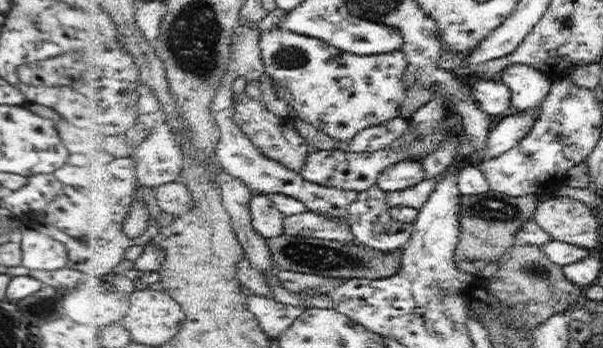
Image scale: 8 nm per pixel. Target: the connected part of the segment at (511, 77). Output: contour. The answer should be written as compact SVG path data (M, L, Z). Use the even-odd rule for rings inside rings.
M513 64L502 73L502 82L506 83L514 95L515 112L536 110L550 94L553 82L538 68L527 64Z

